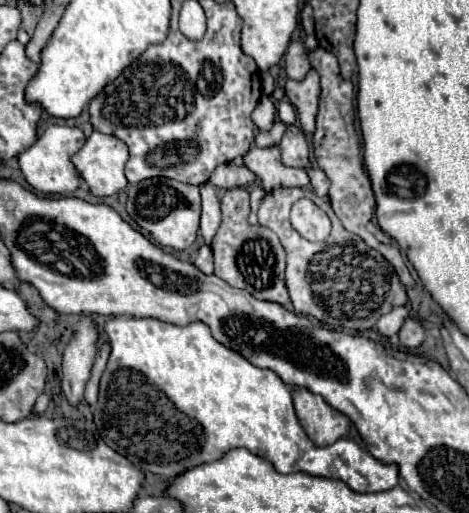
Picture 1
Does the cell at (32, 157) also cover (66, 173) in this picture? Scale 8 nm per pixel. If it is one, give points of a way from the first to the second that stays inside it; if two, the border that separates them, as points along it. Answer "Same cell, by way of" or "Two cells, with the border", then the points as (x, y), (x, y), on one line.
Same cell, by way of (65, 167)

